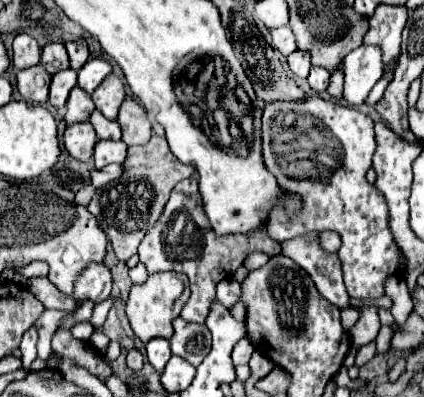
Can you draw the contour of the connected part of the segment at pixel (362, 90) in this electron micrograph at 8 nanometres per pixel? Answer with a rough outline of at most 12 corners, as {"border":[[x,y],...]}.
{"border":[[364,46],[344,58],[342,96],[362,106],[384,74],[380,48]]}

